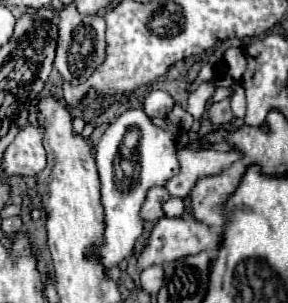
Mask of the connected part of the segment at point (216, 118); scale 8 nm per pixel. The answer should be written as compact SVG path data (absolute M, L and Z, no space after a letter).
M229 100L211 104L207 112L209 112L209 120L211 120L213 128L219 128L219 126L223 126L223 124L229 124L231 118L233 118L233 112L231 112L231 108L229 108Z

